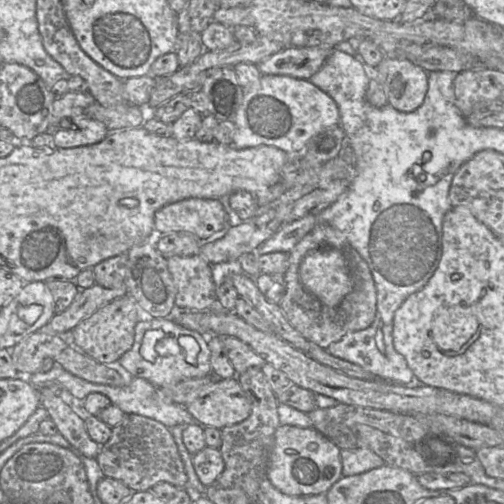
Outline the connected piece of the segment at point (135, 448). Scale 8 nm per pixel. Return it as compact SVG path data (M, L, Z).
M125 414L112 428L109 440L95 458L104 477L123 482L132 492L147 491L159 482L188 488L188 477L170 429L161 422L138 414Z

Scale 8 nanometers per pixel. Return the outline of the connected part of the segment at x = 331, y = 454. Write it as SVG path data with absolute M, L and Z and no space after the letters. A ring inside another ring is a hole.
M280 425L274 434L267 478L280 492L290 496L326 493L342 476L341 449L313 427Z

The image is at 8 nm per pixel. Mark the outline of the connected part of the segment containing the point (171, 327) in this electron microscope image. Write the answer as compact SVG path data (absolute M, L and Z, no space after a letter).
M170 318L138 321L132 347L118 360L133 377L148 380L156 387L174 385L180 381L211 374L208 335L187 329Z

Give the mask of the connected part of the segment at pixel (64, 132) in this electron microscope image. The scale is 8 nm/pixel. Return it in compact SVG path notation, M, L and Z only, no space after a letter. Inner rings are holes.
M86 116L70 118L70 128L60 128L53 133L56 148L88 146L102 141L109 133L103 122Z

